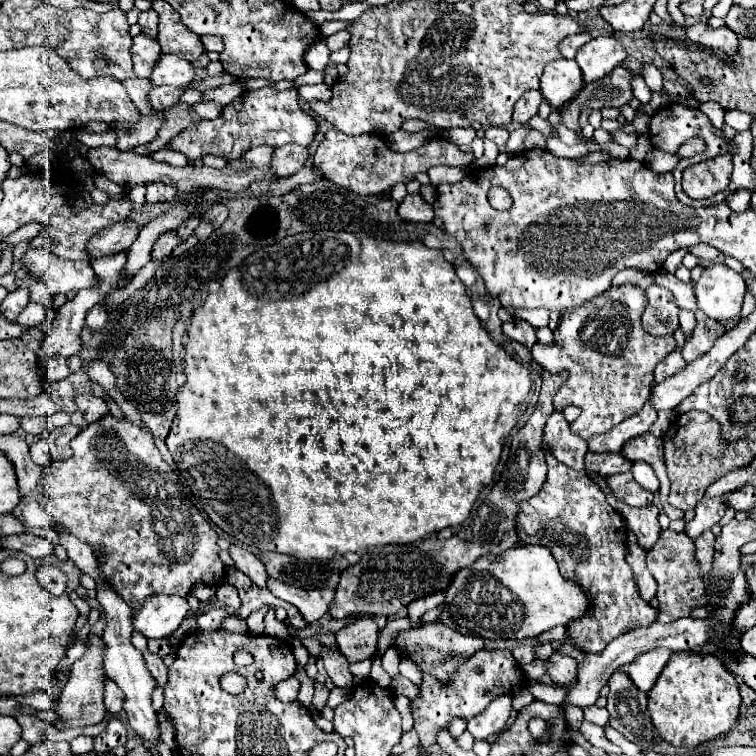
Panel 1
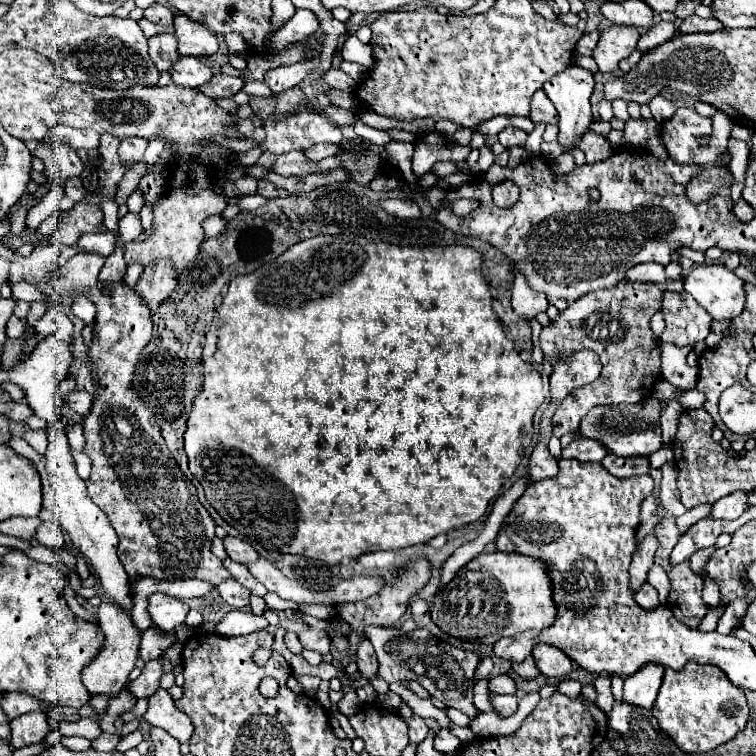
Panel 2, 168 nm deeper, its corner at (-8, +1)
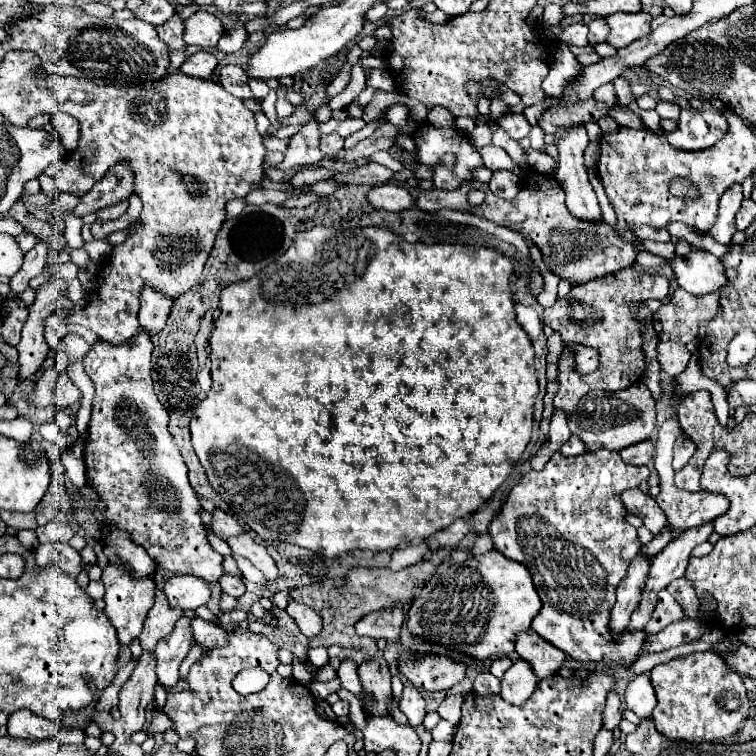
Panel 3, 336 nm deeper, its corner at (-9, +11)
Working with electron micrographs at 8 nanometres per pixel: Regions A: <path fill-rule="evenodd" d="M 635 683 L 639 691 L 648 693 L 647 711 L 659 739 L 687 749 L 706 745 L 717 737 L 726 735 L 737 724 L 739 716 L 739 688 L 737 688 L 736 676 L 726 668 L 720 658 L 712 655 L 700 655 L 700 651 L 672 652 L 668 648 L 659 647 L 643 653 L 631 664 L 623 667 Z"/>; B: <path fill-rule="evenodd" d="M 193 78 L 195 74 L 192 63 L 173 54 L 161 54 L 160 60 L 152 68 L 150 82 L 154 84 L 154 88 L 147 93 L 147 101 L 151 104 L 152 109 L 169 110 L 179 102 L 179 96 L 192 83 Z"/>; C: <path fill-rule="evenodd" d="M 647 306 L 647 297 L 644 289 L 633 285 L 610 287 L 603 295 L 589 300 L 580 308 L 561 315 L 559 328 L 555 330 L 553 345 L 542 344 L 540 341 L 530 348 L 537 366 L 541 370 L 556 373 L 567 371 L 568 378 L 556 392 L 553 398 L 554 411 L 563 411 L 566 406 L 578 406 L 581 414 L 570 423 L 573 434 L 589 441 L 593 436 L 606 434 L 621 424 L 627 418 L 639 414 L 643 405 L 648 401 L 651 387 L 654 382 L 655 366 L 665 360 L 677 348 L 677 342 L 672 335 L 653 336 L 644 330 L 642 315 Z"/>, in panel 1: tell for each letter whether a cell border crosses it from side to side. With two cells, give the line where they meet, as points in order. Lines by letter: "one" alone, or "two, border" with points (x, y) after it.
A: two, border (672, 652), (660, 673), (648, 693)
B: two, border (154, 86), (172, 85), (183, 89)
C: one

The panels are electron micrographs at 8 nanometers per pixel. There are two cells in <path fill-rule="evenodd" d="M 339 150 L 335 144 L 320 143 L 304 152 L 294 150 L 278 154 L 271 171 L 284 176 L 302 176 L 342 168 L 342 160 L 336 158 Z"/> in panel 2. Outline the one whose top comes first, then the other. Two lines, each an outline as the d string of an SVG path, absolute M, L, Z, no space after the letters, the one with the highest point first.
M320 143L314 147L308 147L304 150L304 155L311 161L321 161L327 157L336 156L336 153L340 150L340 147L330 143Z
M294 150L278 154L271 171L284 176L302 176L322 173L335 168L342 168L342 160L336 156L315 162L308 159L304 152Z

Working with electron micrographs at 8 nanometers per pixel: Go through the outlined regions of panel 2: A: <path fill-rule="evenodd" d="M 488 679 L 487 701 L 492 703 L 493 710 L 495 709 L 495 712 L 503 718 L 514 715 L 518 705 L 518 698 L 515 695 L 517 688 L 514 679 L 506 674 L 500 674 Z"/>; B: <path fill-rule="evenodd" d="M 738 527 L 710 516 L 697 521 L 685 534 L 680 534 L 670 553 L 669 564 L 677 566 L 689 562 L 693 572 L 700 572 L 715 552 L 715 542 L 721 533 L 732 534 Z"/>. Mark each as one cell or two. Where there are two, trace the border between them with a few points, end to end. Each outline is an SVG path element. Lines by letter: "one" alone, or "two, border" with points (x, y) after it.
A: two, border (514, 694), (495, 694), (491, 698), (492, 702)
B: two, border (714, 546), (711, 545), (697, 550), (688, 559), (689, 561)

